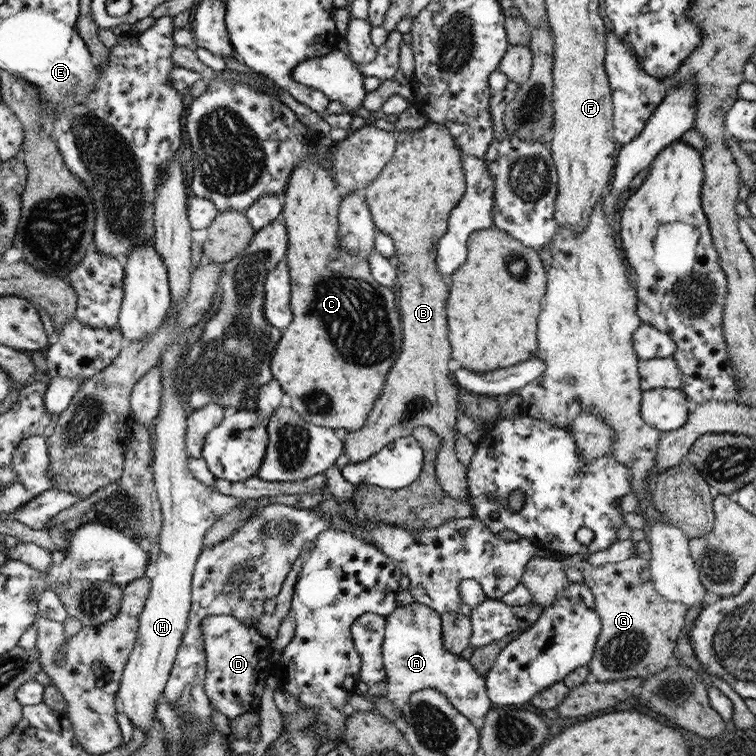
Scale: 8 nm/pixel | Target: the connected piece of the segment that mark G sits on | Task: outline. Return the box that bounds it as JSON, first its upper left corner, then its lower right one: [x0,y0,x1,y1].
[580,556,688,681]

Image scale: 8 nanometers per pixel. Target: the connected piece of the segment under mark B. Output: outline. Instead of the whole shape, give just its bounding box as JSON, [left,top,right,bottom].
[343,121,470,502]

